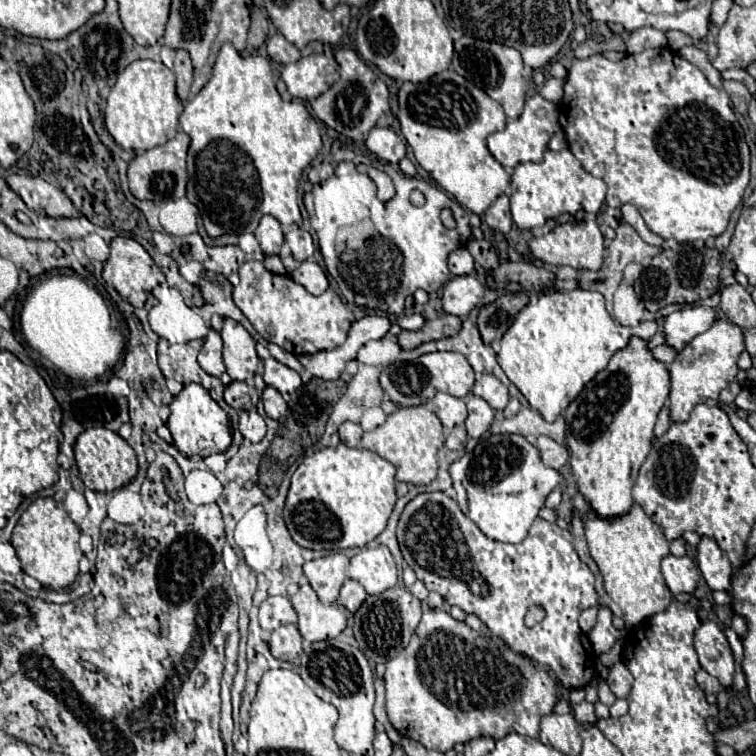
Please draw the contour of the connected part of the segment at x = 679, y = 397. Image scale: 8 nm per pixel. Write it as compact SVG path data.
M717 320L707 332L695 336L675 358L671 364L671 396L669 396L669 418L671 422L685 422L691 414L691 410L707 400L717 400L719 392L727 388L739 368L737 358L745 350L743 344L743 332L739 326L731 322Z

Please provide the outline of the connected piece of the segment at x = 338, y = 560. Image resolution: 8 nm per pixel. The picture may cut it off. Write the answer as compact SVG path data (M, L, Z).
M329 554L315 558L303 566L303 572L317 592L323 604L333 604L339 598L339 590L347 578L349 558L343 554Z

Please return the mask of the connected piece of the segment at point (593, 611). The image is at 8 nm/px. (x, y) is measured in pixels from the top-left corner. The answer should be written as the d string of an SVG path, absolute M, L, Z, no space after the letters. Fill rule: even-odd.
M591 606L591 608L587 608L587 610L581 612L581 616L579 616L579 626L581 626L583 632L589 632L589 630L593 628L595 618L597 618L597 612L599 612L599 606Z

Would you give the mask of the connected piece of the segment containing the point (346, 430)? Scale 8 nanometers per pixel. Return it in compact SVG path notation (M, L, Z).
M345 422L345 424L339 426L339 436L341 436L341 442L343 442L343 444L355 448L355 446L359 446L359 442L361 442L363 430L361 430L361 426L355 424L355 422Z

